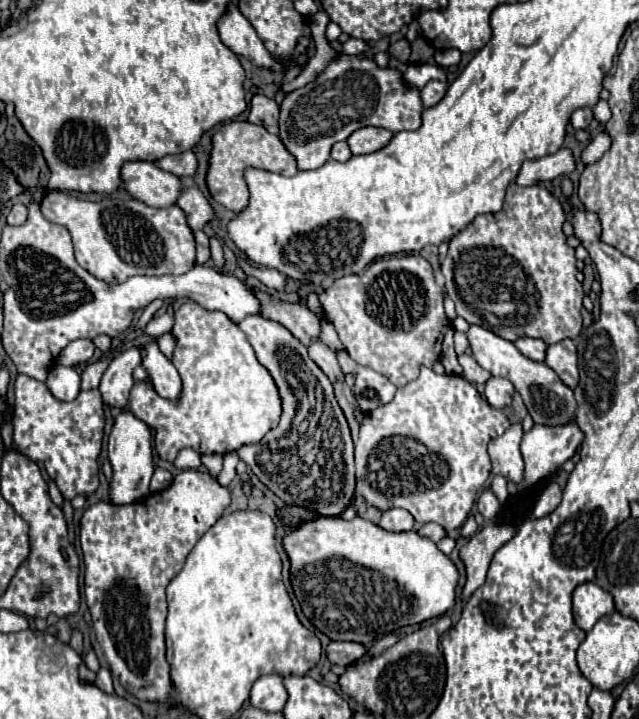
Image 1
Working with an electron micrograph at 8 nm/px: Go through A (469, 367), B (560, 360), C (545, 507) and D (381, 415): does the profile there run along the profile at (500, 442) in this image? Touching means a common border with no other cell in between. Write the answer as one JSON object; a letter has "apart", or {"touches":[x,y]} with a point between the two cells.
{"A":"apart","B":"apart","C":"apart","D":{"touches":[487,447]}}

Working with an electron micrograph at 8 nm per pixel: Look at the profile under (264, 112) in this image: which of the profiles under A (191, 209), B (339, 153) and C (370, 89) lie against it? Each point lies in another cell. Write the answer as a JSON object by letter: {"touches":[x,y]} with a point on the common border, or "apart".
{"A":"apart","B":"apart","C":{"touches":[278,119]}}

